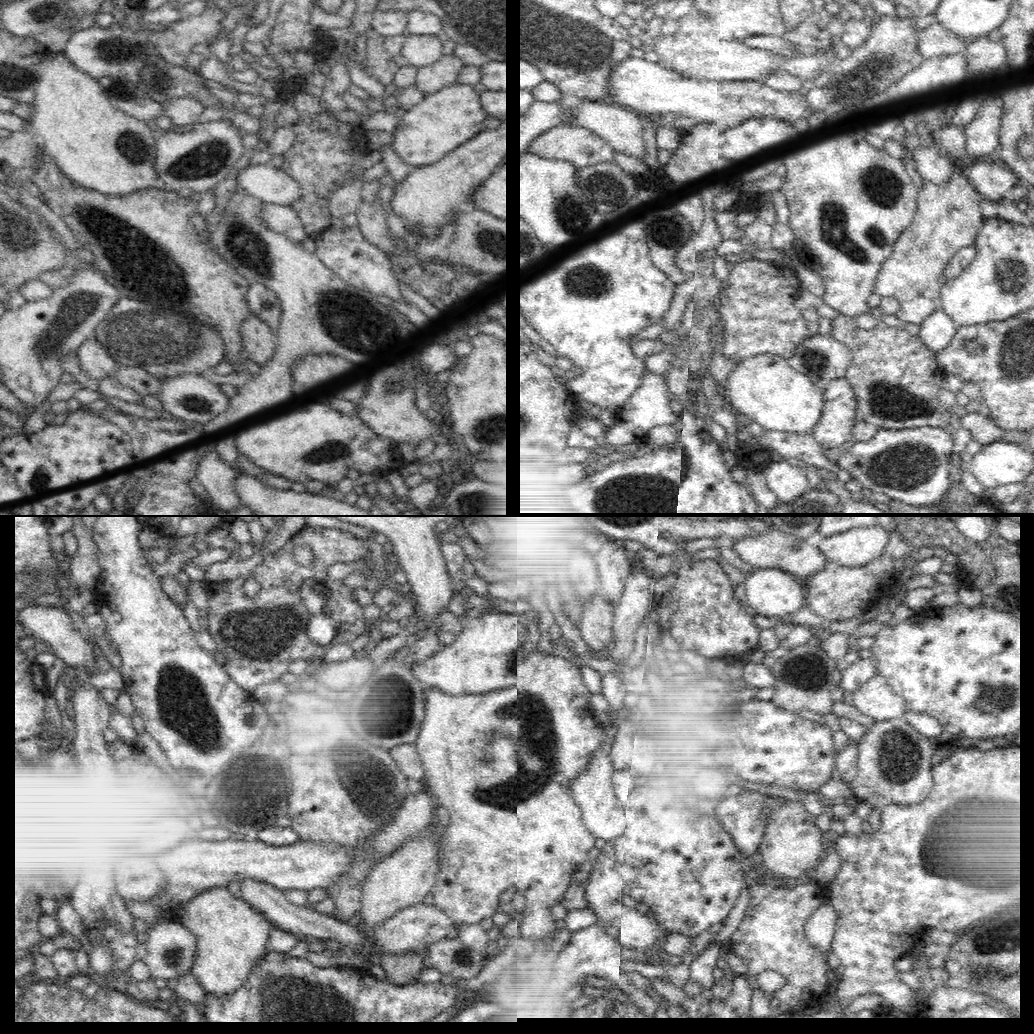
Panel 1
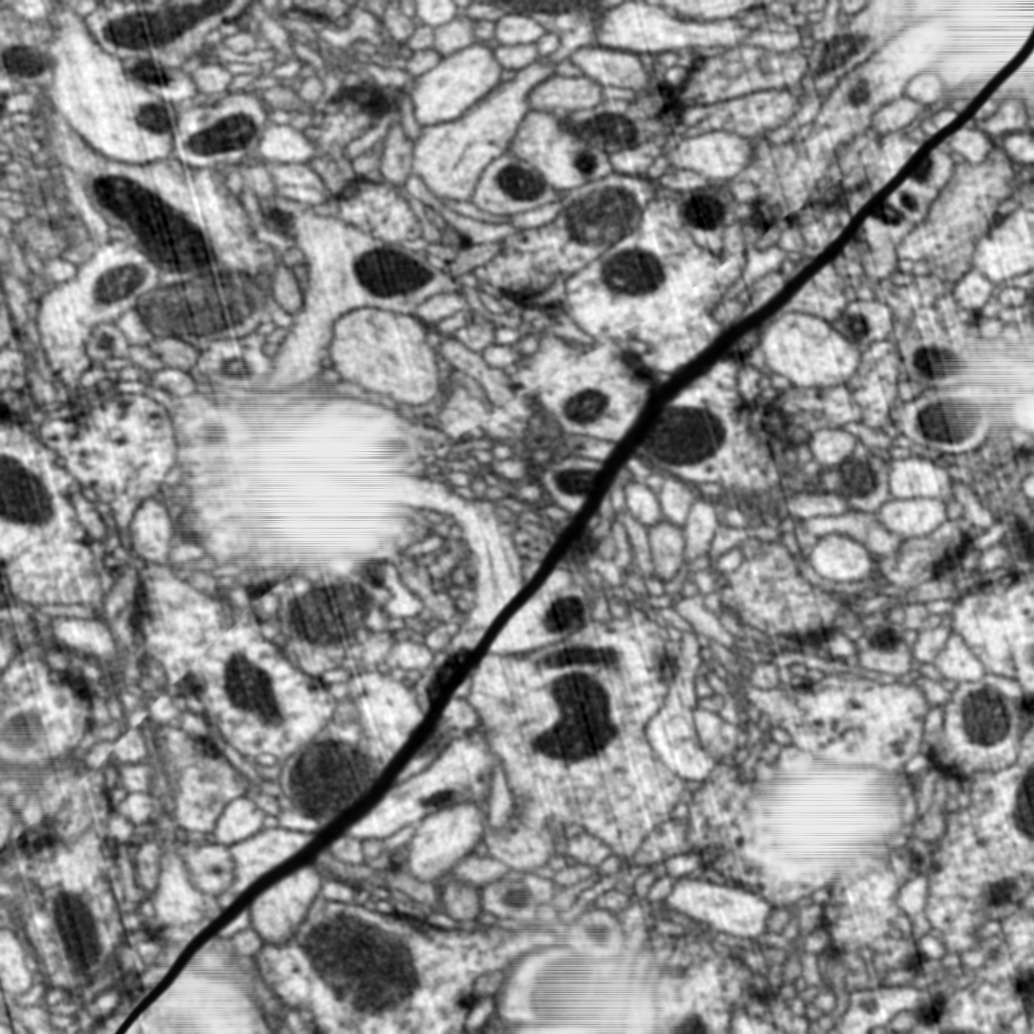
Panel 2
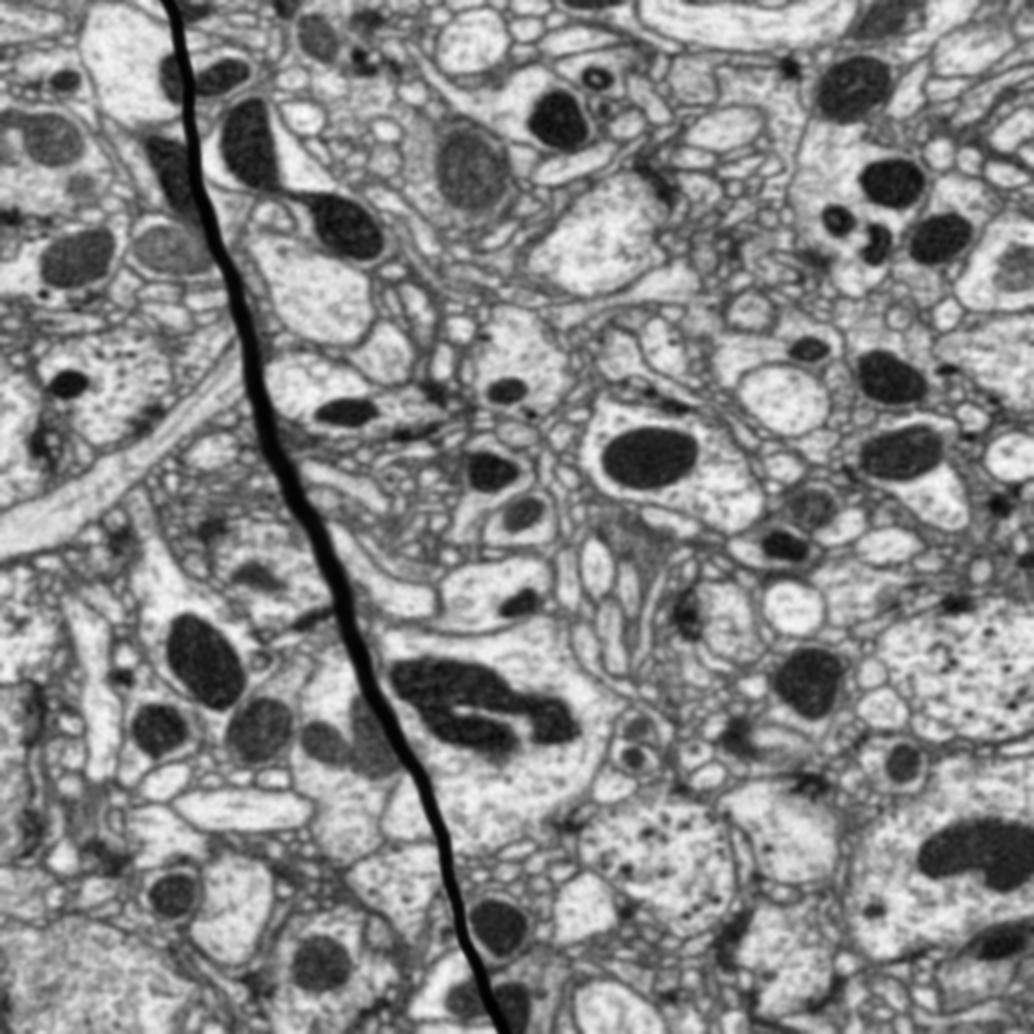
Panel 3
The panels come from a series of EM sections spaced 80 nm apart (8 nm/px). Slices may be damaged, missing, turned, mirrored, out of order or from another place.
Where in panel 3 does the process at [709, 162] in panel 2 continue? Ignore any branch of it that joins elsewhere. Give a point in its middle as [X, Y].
[718, 132]

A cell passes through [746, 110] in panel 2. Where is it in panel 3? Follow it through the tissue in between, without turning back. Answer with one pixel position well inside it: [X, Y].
[775, 91]

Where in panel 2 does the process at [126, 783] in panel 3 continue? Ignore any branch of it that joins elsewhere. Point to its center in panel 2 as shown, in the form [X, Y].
[196, 781]

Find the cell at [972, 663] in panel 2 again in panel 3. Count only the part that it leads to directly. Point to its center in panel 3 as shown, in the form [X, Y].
[883, 709]

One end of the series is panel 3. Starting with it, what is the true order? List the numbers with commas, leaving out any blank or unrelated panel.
3, 1, 2

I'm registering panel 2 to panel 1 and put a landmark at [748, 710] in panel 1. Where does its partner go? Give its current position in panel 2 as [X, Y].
[824, 682]

